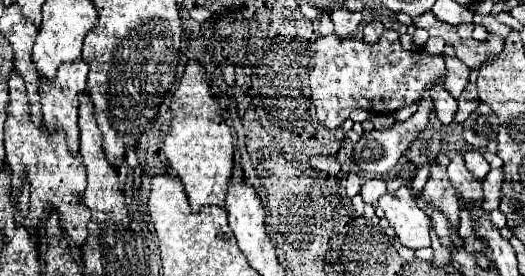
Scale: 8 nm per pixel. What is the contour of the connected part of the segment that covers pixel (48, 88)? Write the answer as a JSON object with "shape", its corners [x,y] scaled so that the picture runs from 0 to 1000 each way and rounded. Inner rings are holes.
{"shape":[[[145,210],[141,225],[126,225],[126,239],[110,246],[110,268],[103,275],[103,297],[72,297],[72,333],[76,333],[76,377],[80,377],[80,420],[84,420],[84,457],[91,471],[118,464],[130,493],[130,536],[137,551],[149,551],[149,333],[164,326],[164,275],[168,275],[168,239],[156,210]]]}

